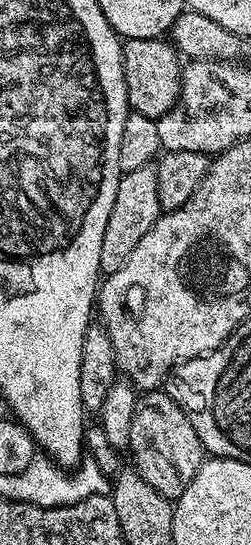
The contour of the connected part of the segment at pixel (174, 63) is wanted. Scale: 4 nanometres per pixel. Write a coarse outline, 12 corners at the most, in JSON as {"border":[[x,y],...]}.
{"border":[[173,43],[122,45],[130,111],[159,119],[179,102]]}

